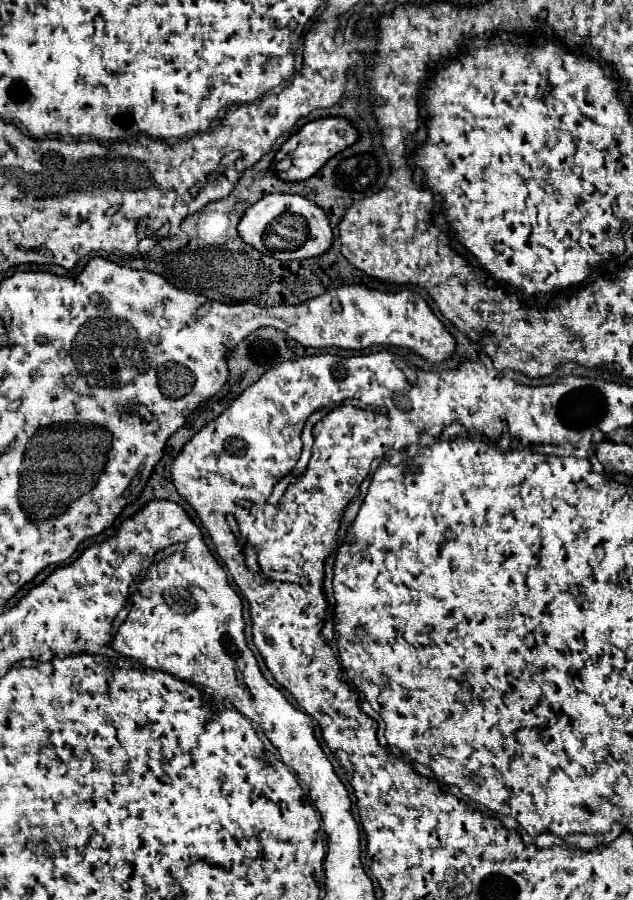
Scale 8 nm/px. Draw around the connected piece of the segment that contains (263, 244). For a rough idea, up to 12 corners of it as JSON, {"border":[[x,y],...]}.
{"border":[[267,194],[239,238],[277,260],[329,250],[327,214],[297,194]]}

